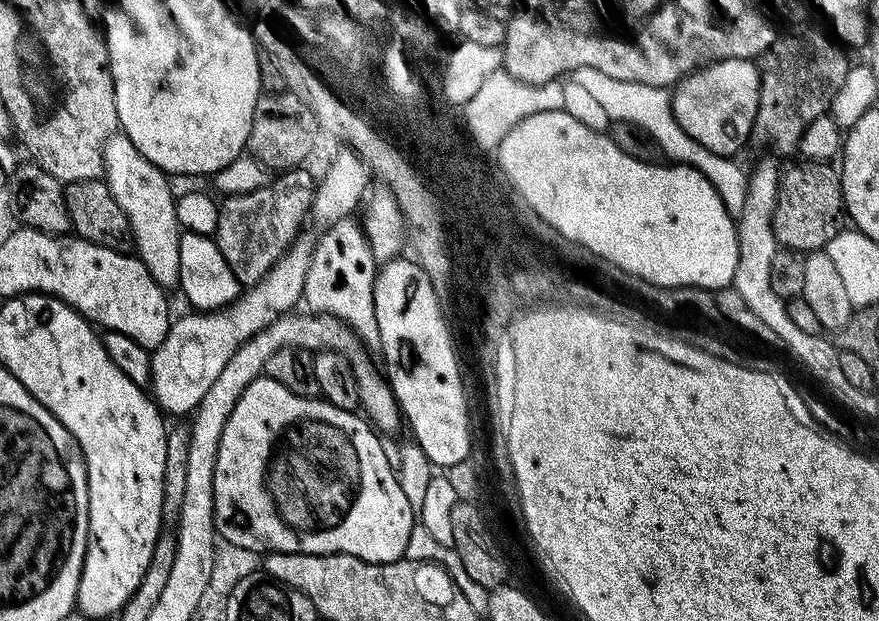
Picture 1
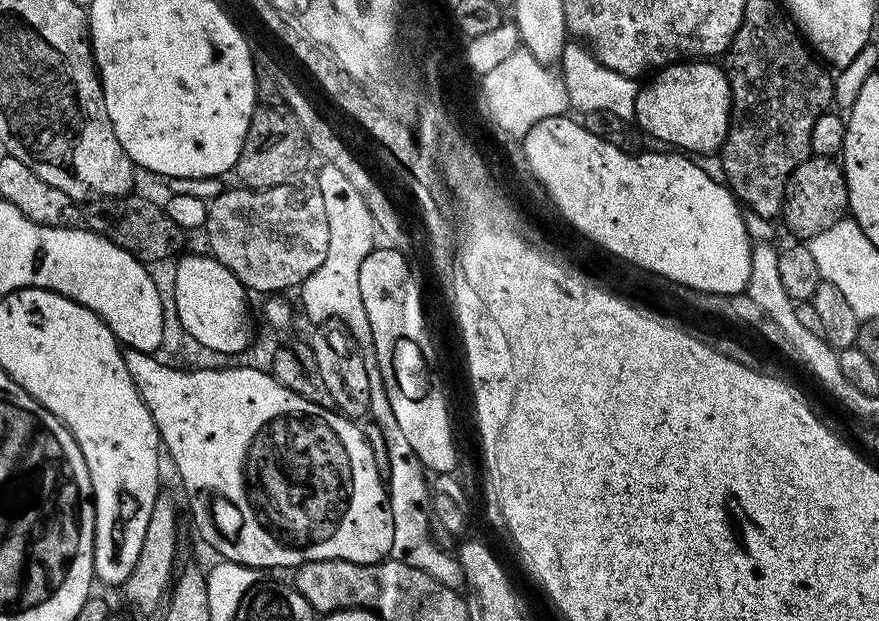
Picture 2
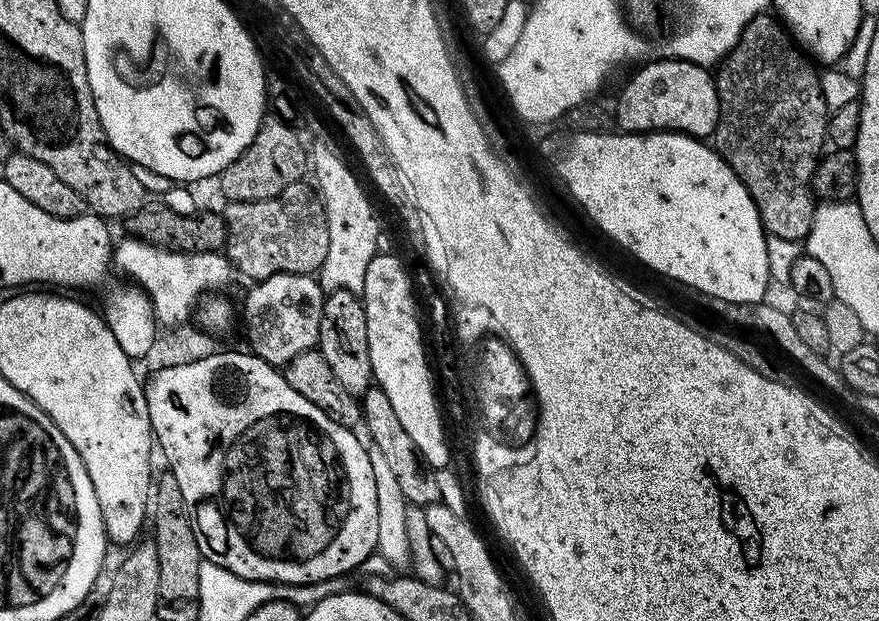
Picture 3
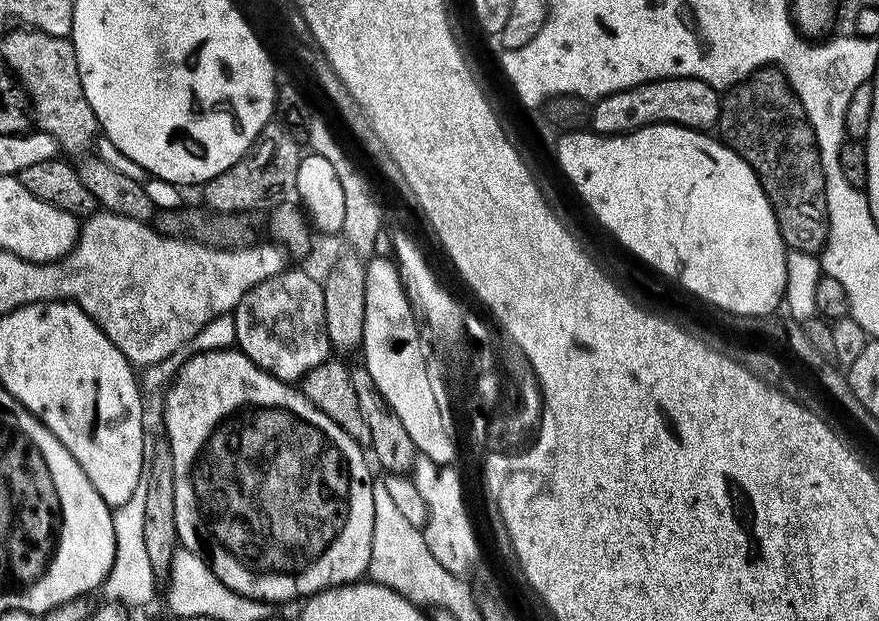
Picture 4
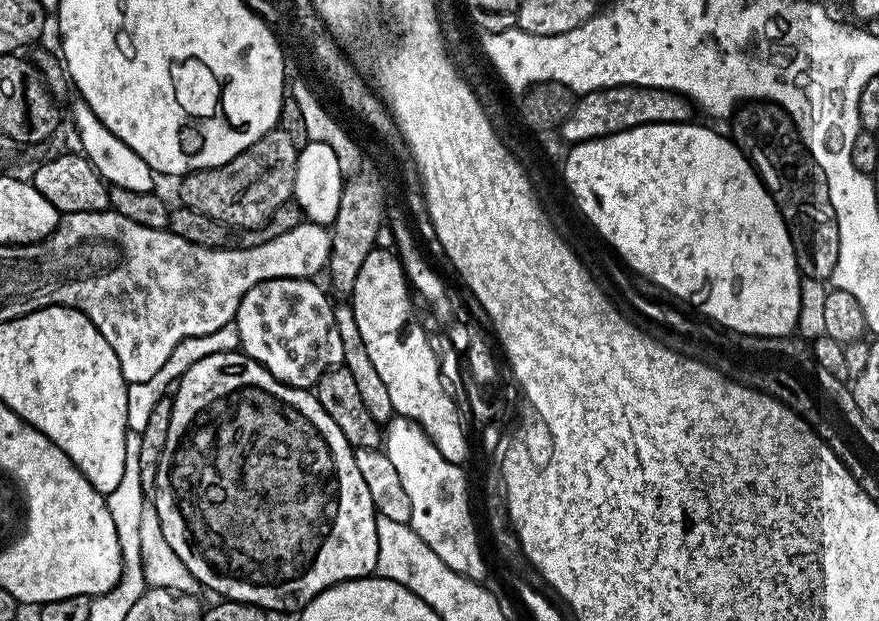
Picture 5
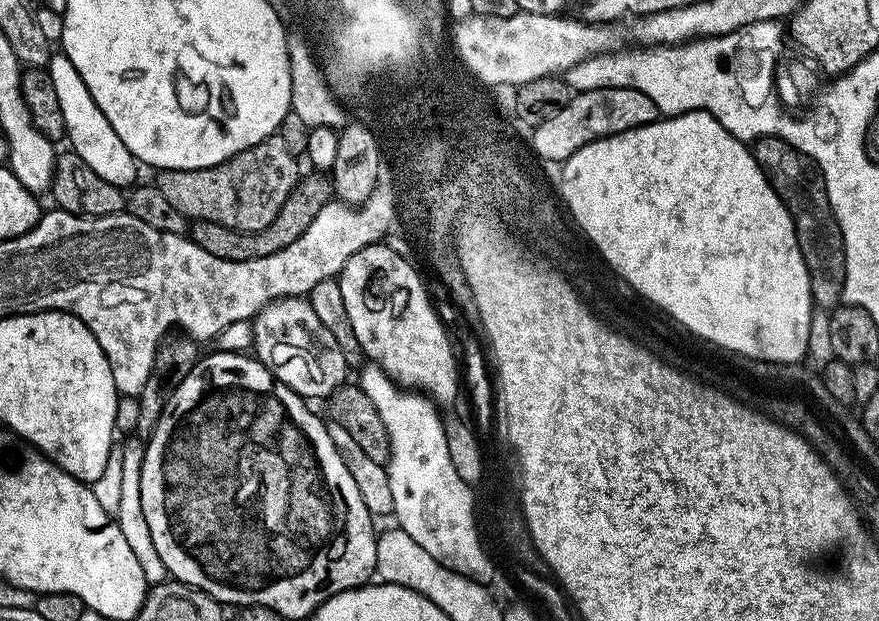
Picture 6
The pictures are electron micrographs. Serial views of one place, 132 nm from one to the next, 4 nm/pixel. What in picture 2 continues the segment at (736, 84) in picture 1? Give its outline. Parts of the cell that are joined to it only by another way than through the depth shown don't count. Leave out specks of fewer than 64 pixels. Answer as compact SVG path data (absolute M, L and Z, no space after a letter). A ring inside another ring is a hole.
M696 58L691 62L673 62L657 71L656 76L648 85L641 87L636 93L636 101L634 102L634 124L644 132L649 132L656 140L661 140L661 145L671 146L673 149L679 150L684 154L697 154L696 152L712 152L712 154L719 153L720 147L724 144L724 139L728 133L728 123L732 117L732 95L730 94L730 86L728 79L724 73L723 67L719 63L709 62L704 58Z

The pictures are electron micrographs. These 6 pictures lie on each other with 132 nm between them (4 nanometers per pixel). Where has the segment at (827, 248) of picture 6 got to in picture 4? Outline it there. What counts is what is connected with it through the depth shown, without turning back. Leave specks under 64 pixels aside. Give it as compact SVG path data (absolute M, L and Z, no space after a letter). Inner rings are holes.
M765 66L759 72L749 74L741 84L736 84L723 93L718 136L729 148L743 156L751 167L758 169L764 193L774 210L778 230L785 245L793 252L819 253L828 241L826 196L796 196L796 188L804 188L802 178L806 170L816 170L816 164L820 161L820 149L814 138L812 124L806 118L806 110L799 98L792 93L792 86L779 67Z

